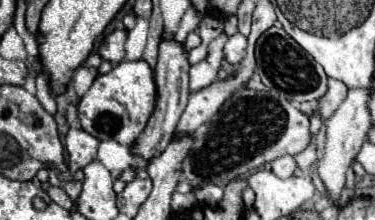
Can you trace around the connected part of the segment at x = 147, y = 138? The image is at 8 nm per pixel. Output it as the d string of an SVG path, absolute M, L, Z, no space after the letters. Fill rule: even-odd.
M163 36L159 44L159 62L155 66L155 84L157 84L157 108L145 128L145 132L137 138L137 142L131 146L131 154L141 156L145 164L153 160L153 156L159 156L167 144L173 138L173 128L177 126L185 104L189 100L189 54L185 46L173 38Z

